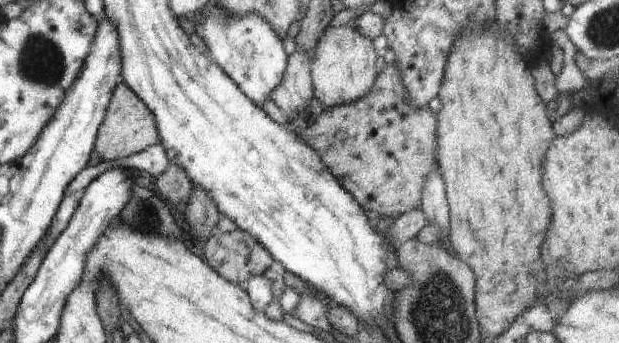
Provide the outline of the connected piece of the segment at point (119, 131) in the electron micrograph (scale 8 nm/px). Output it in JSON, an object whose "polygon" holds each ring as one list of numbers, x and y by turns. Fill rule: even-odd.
{"polygon":[[118,83,113,90,112,100,98,131,93,150,103,160,118,161,119,158,128,158,158,143,160,143,160,136,158,136,156,121,148,105,134,94,126,83]]}

